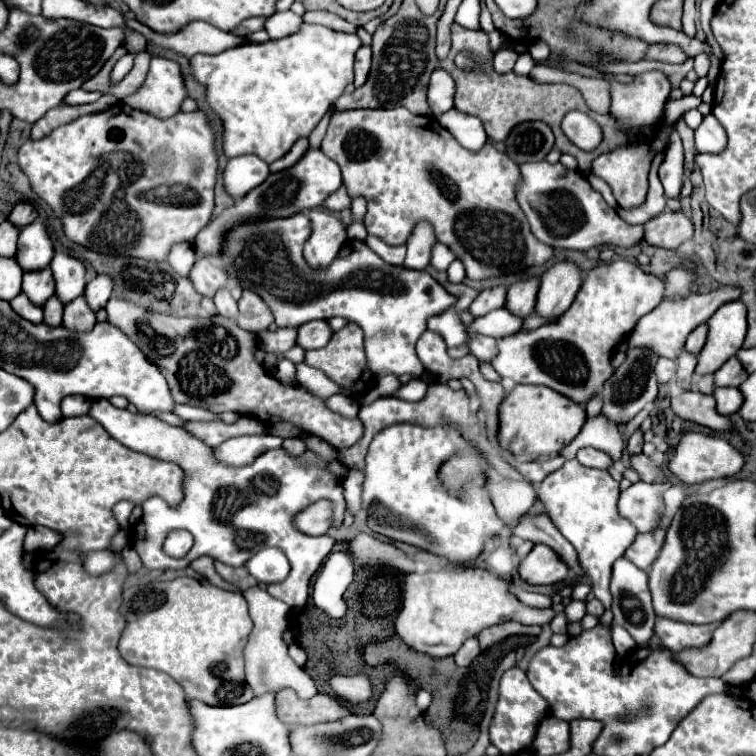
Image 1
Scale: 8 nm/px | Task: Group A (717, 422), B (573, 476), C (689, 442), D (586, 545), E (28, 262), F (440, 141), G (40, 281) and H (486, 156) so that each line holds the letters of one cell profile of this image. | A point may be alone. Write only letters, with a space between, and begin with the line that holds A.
A
B D
C
E
F H
G

